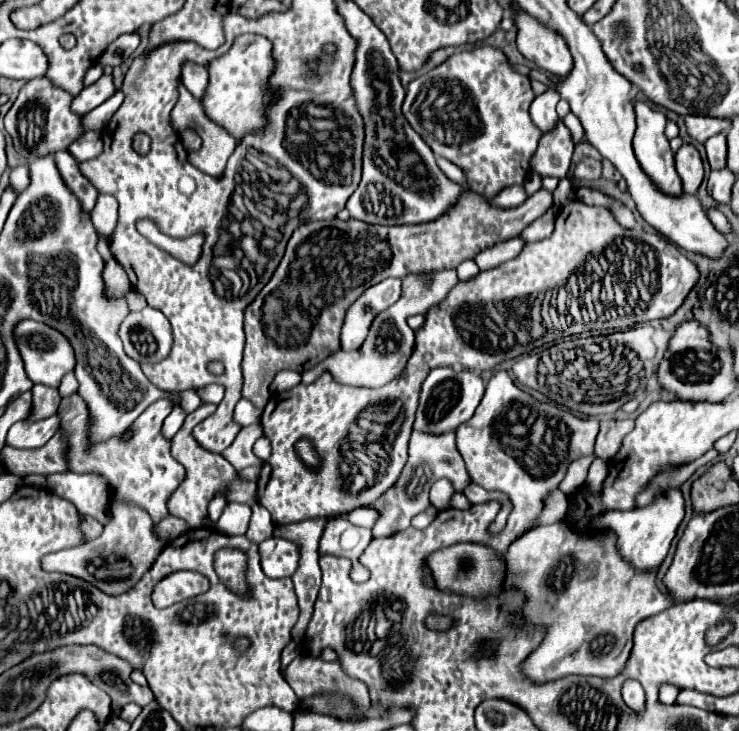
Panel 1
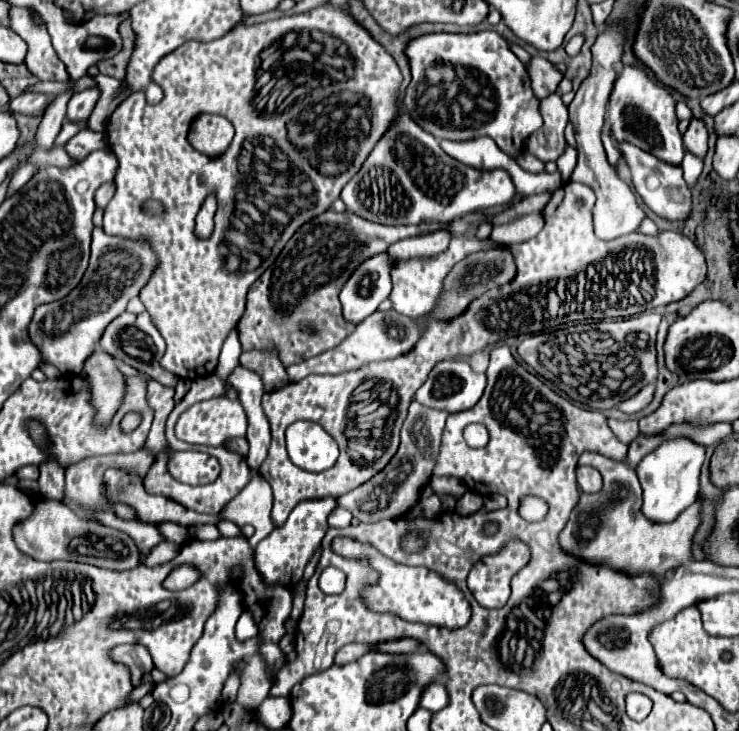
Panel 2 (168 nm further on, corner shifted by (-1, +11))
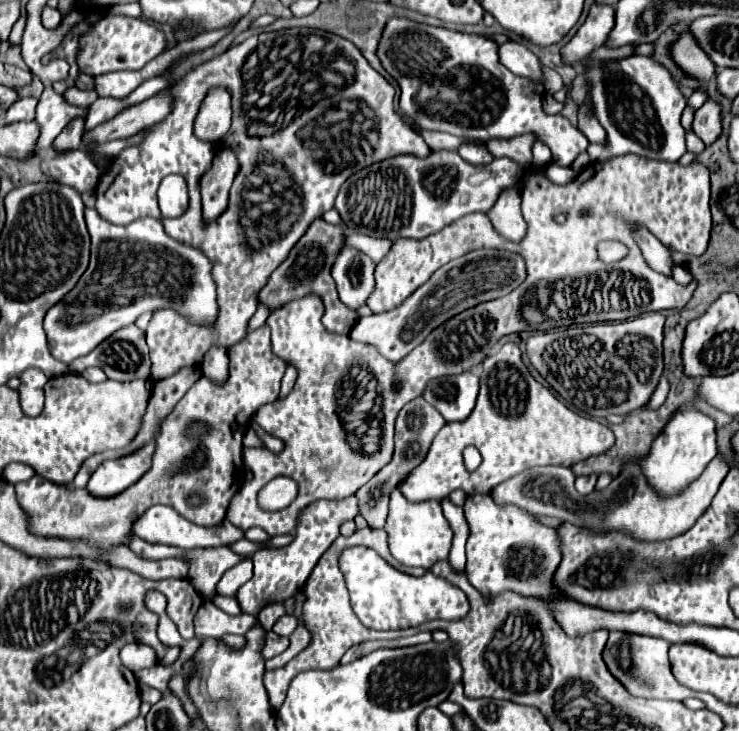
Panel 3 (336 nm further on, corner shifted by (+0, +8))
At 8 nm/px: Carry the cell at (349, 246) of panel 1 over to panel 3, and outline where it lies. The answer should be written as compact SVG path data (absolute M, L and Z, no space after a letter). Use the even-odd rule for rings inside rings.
M317 218L309 226L309 230L301 236L301 240L293 246L289 258L271 274L267 286L259 292L259 300L263 304L269 304L271 310L275 310L275 308L279 308L291 300L303 298L307 294L319 294L325 304L323 326L331 332L337 332L337 334L349 334L359 316L355 310L343 306L343 302L337 296L335 280L331 276L331 266L335 262L335 256L345 246L343 238L345 238L343 226L333 226L333 224L327 224L323 218Z

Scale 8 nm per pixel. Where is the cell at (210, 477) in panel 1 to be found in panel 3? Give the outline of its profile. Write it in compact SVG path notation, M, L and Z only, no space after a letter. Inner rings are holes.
M267 324L249 332L241 342L227 348L227 354L235 354L235 370L229 372L225 384L215 384L207 376L201 376L183 396L183 400L173 408L173 412L163 420L157 434L157 450L153 454L153 466L143 474L135 486L109 496L91 496L85 488L75 488L69 484L53 484L41 476L33 476L27 482L15 486L19 506L25 510L29 520L29 530L35 536L59 538L59 540L83 540L97 548L99 552L109 552L111 548L123 544L129 546L129 536L133 534L133 522L155 504L173 506L175 512L185 516L199 526L221 524L233 498L235 490L245 478L243 466L243 434L253 424L257 408L275 402L285 374L287 364L271 352L271 330ZM191 422L205 422L207 430L203 436L189 436ZM199 492L205 502L199 508L187 506L187 494Z

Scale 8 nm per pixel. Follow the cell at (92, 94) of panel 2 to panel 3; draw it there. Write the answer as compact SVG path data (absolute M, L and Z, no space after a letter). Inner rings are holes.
M81 118L71 120L71 122L65 126L65 130L55 138L53 150L55 150L55 152L71 152L71 150L81 148L81 146L83 146L81 138L83 138L83 130L85 130L83 124L85 124L85 122L83 122Z

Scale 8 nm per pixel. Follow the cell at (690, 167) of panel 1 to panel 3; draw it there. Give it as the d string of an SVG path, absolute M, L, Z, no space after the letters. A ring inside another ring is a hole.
M707 100L693 120L693 132L709 146L721 134L721 106L715 100Z

